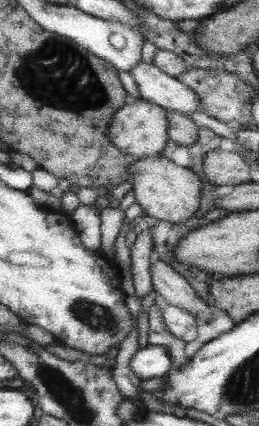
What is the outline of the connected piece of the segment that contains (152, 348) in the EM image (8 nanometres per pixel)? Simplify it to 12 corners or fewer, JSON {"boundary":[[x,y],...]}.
{"boundary":[[164,346],[138,348],[129,368],[142,380],[164,377],[172,365]]}

